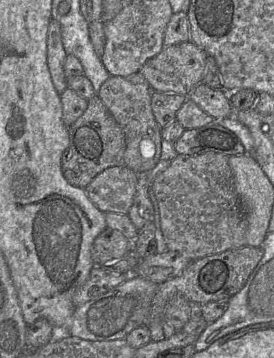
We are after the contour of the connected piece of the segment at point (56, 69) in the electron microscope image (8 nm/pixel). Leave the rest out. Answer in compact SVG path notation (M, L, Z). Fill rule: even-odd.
M52 19L47 33L47 65L54 88L59 94L68 88L64 74L66 56L60 24L58 20Z

